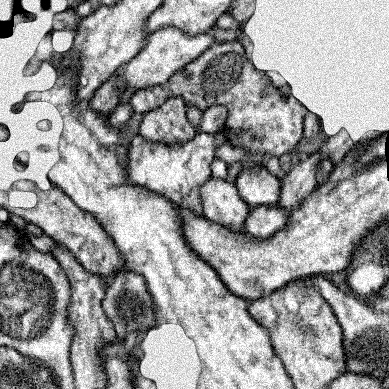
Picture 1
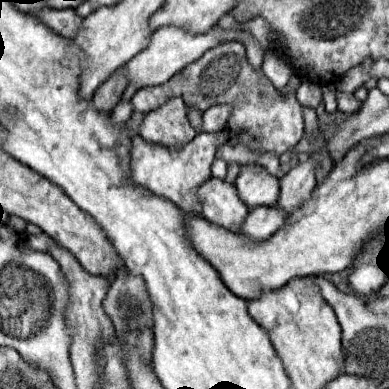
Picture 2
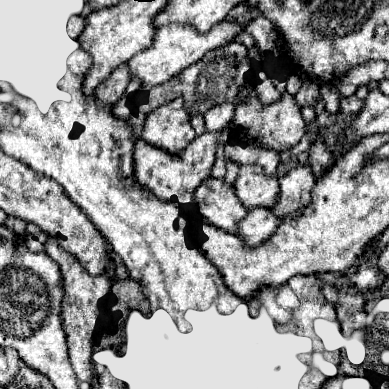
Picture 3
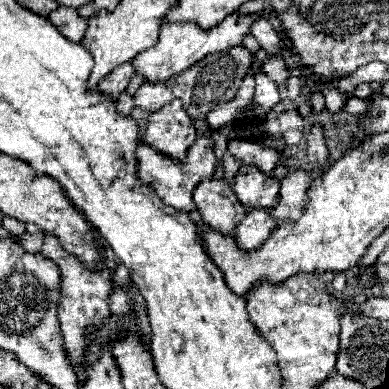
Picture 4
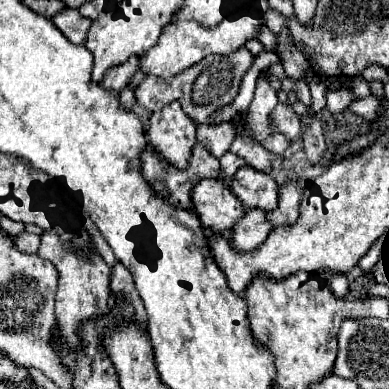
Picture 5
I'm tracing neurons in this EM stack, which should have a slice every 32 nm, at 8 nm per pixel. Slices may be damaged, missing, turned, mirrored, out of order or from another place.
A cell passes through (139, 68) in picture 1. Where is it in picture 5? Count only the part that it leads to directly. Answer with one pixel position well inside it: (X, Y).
(184, 44)

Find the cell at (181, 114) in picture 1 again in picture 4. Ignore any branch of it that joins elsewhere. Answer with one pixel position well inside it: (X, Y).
(171, 131)

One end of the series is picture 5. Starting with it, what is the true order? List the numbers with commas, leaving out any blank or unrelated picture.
5, 4, 3, 2, 1

